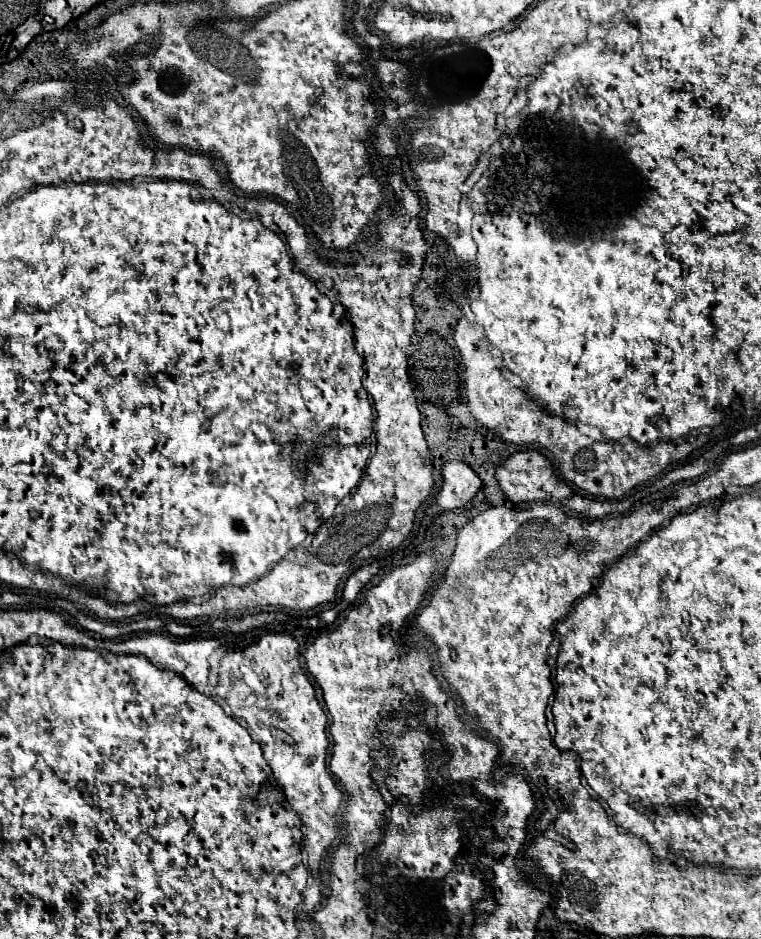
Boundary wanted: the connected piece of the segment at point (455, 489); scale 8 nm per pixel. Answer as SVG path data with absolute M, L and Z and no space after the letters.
M448 462L442 468L444 486L436 496L436 504L442 510L454 510L466 506L476 492L482 488L482 480L468 464L462 462Z

